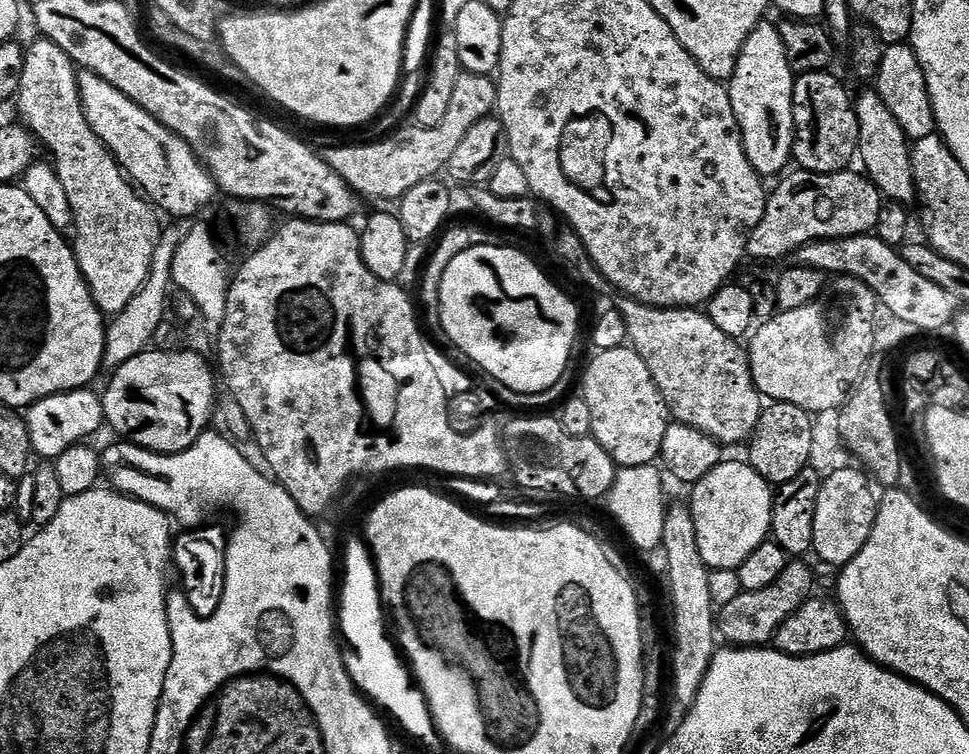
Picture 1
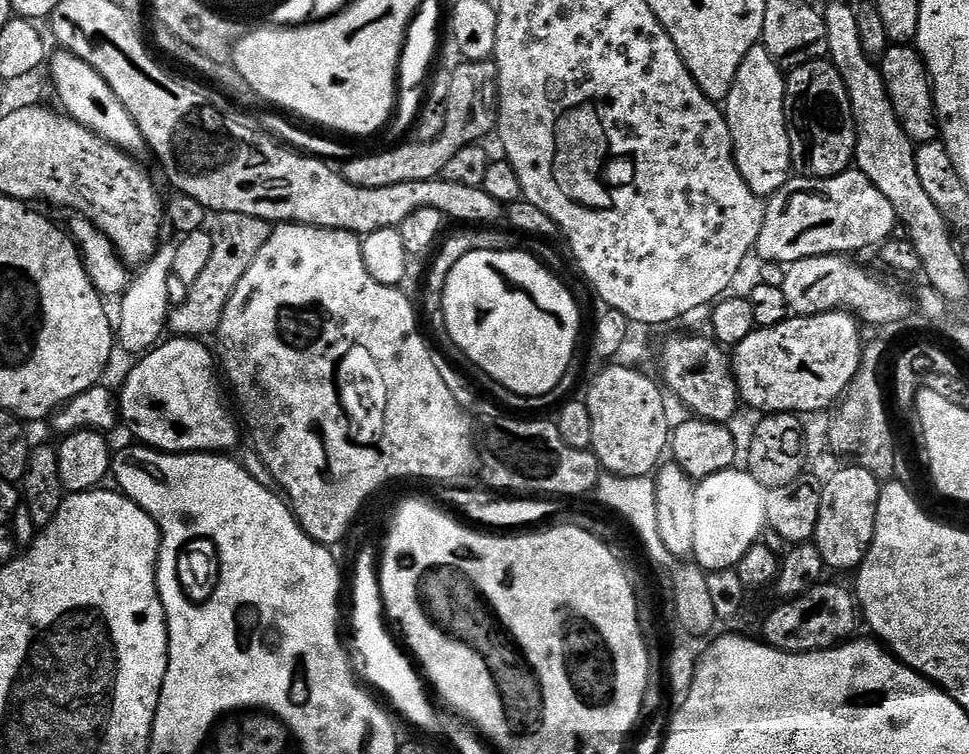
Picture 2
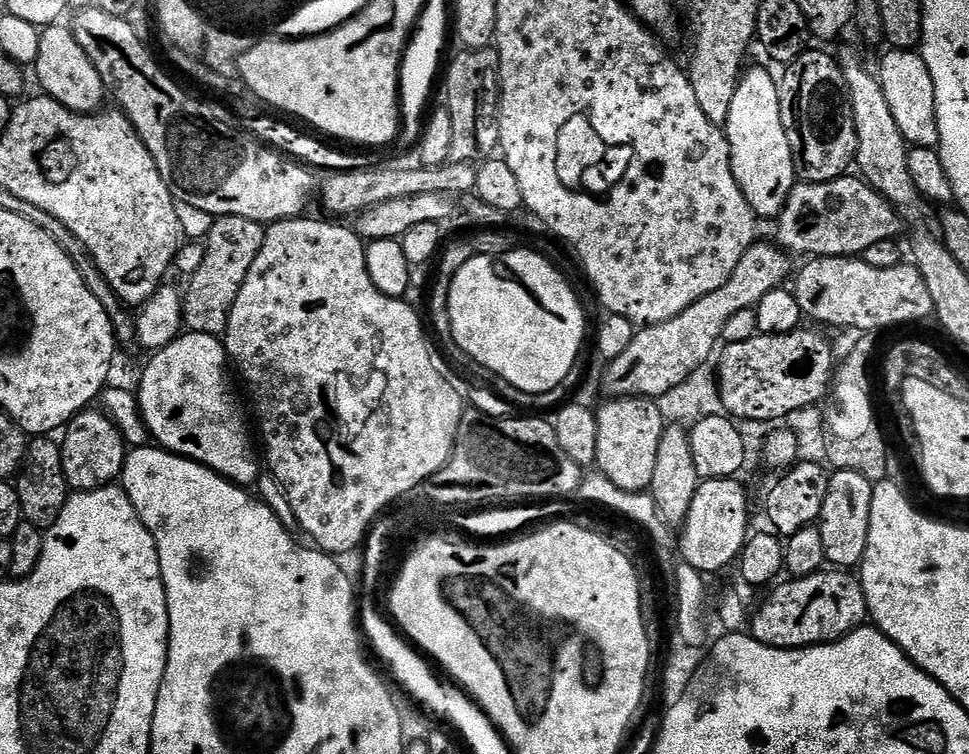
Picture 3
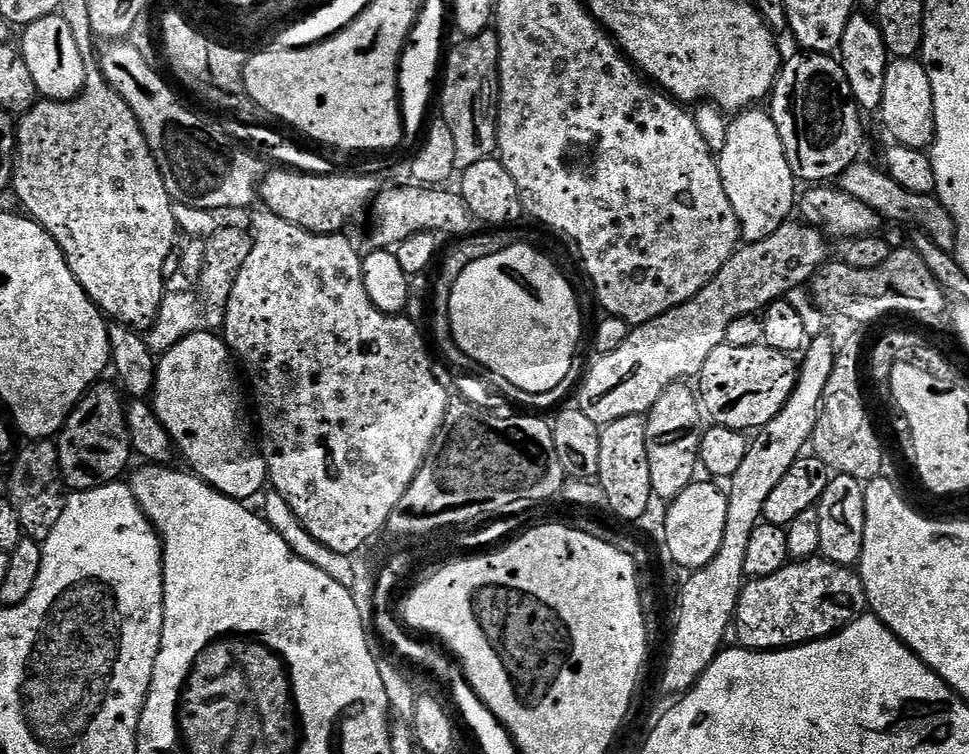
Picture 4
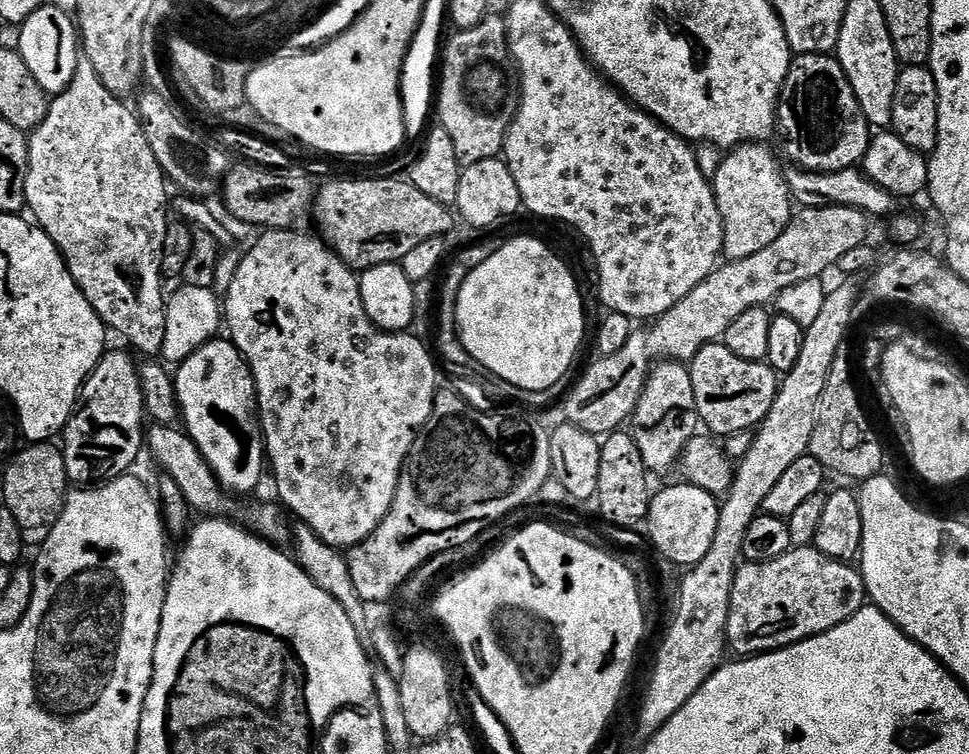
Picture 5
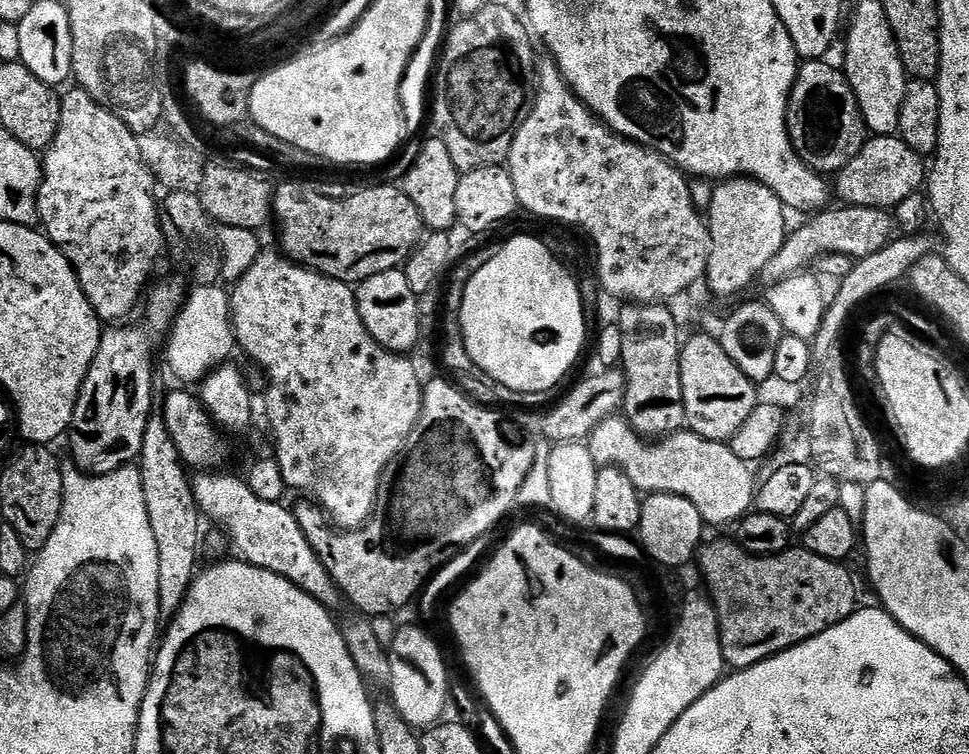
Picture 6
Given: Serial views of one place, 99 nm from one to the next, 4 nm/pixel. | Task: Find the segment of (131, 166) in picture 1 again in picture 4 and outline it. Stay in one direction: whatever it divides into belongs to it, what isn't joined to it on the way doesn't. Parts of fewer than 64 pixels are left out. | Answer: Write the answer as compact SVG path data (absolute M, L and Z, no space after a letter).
M53 14L27 25L23 32L24 41L19 41L18 47L20 55L26 62L26 67L30 70L30 75L34 77L37 93L49 100L73 100L84 89L86 70L84 69L82 54L78 54L78 45L74 42L74 34L70 31L70 26L66 26L66 22L58 14Z

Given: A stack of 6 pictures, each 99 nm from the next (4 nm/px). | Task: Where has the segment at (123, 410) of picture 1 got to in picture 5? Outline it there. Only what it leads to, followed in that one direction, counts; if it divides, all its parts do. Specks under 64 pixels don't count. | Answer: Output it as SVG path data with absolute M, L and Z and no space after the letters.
M229 339L211 340L177 365L174 382L183 427L216 479L234 494L254 491L266 474L266 449L260 428L256 383L244 356Z

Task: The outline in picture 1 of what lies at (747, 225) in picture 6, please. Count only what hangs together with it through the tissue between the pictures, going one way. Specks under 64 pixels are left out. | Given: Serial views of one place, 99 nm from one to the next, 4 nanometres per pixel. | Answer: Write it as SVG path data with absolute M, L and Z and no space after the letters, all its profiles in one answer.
M771 22L760 24L746 38L727 90L738 118L746 158L750 158L750 166L754 166L761 178L779 177L789 167L787 164L793 163L792 147L796 141L796 127L792 95L795 85L779 27Z

